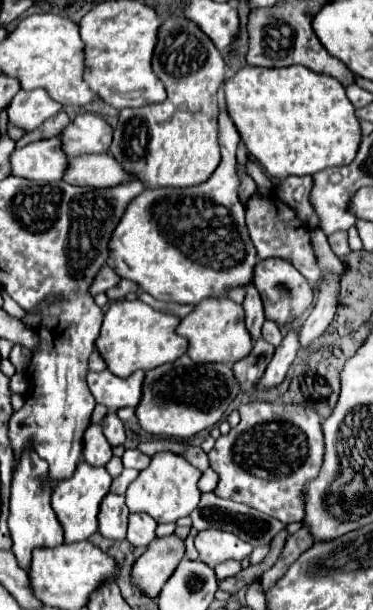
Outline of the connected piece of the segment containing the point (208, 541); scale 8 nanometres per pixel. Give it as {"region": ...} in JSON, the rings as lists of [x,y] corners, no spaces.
{"region":[[[219,529],[199,531],[199,535],[195,537],[195,547],[199,551],[199,561],[207,563],[209,567],[225,563],[229,559],[243,561],[253,551],[253,547],[241,541],[237,535]]]}

